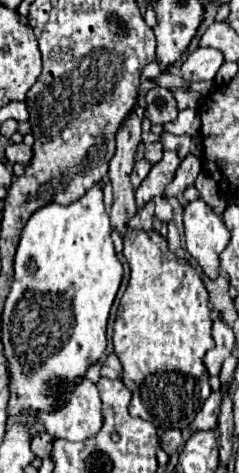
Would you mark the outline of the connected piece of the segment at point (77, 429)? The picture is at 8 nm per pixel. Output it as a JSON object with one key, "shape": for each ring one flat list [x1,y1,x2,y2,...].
{"shape":[[82,379,78,385,64,391,64,399,66,405,62,409,54,413,38,413,46,433,68,441,84,441,96,435,104,423,98,387,92,381]]}

